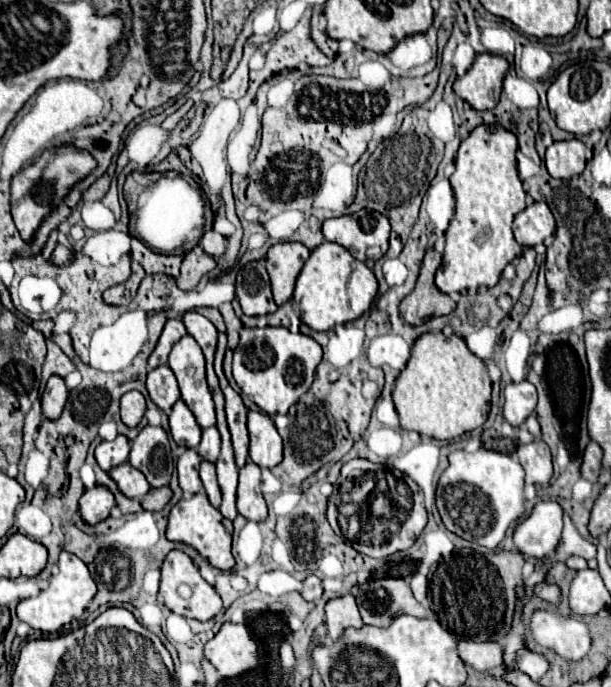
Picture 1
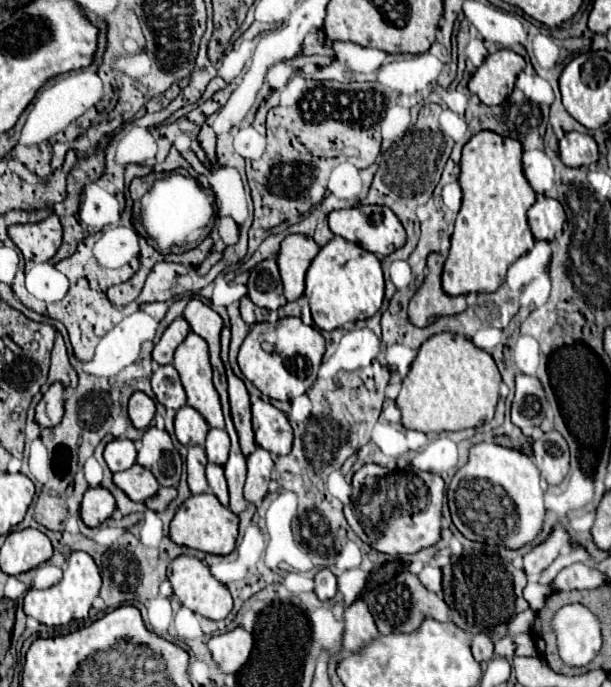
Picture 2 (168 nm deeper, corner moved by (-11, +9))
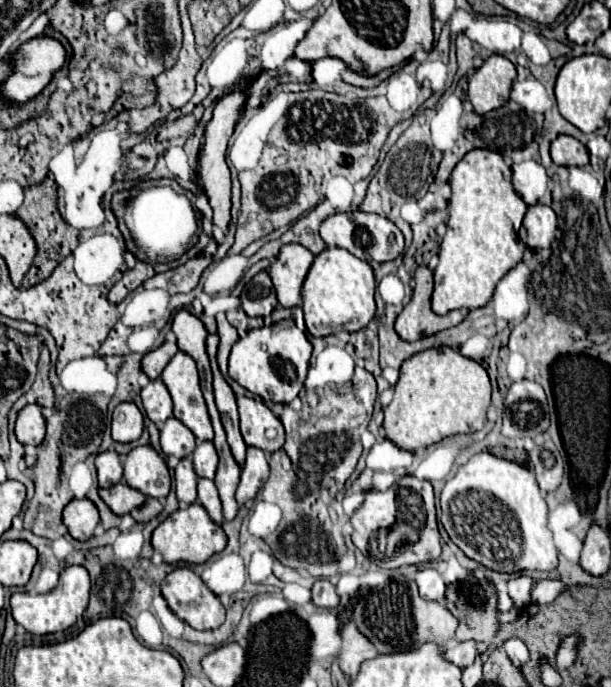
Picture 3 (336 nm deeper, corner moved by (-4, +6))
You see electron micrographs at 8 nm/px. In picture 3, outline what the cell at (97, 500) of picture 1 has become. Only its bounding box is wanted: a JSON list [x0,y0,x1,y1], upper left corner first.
[63,498,99,542]

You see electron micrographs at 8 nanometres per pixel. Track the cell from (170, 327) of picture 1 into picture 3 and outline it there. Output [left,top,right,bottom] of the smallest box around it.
[143,338,177,380]

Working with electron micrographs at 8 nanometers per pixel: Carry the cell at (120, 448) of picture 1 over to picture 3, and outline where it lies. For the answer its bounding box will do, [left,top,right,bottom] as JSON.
[95,450,123,488]

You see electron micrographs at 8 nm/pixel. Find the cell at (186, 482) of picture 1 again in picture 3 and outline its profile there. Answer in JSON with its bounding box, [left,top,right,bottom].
[175,458,197,506]

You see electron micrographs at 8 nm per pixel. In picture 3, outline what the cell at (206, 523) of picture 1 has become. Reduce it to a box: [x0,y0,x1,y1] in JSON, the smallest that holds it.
[151,502,227,564]

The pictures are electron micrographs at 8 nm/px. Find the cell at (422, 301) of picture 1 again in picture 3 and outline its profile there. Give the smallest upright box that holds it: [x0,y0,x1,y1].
[395,266,465,342]

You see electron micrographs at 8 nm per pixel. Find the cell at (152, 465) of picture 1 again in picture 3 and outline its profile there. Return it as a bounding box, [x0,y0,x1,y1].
[125,446,171,500]

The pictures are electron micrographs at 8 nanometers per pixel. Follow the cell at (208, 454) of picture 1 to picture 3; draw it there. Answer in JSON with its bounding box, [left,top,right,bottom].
[193,442,217,478]

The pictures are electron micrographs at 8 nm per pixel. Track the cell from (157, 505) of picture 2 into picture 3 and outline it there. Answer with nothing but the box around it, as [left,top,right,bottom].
[131,498,163,524]

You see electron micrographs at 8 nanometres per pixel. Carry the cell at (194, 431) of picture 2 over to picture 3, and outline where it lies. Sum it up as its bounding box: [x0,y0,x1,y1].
[161,418,195,458]

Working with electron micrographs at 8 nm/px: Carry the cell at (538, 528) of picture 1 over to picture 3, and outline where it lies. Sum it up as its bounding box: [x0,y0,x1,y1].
[507,576,533,608]

